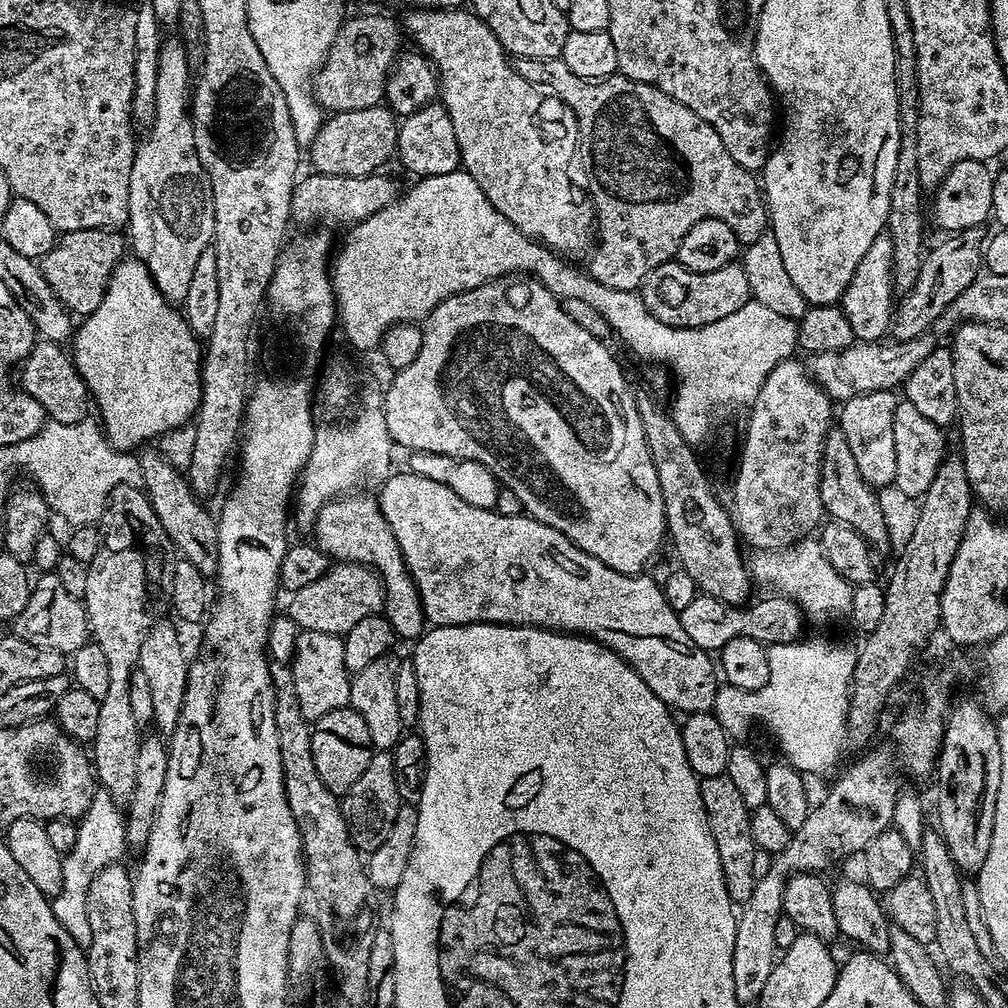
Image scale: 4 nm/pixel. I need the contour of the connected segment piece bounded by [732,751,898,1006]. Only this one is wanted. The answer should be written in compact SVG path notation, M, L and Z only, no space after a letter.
M871 752L861 755L857 764L850 765L837 778L836 785L825 794L824 801L809 811L806 822L802 822L802 826L793 831L790 846L773 855L770 871L756 882L754 894L750 894L747 905L739 909L734 934L732 973L734 994L740 1005L755 1005L759 1001L762 990L766 990L772 968L778 963L774 934L784 911L784 891L789 878L798 872L823 873L823 868L830 867L847 852L863 853L866 845L874 842L878 834L890 827L898 787L892 777L892 764L887 754Z

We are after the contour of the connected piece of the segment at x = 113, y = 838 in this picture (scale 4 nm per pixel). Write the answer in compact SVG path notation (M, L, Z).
M103 790L92 793L92 801L83 816L76 824L77 837L74 848L63 855L62 862L62 890L51 897L50 903L54 910L54 918L79 948L87 949L90 946L90 918L86 915L86 894L90 894L90 882L94 882L94 874L102 870L107 864L123 861L126 853L124 838L124 817L118 810L117 801L110 798L110 794Z

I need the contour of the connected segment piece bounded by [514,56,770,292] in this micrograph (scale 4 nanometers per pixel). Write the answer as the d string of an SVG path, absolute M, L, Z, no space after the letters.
M518 56L515 57L514 67L517 74L530 81L535 88L547 92L549 96L557 96L563 104L570 106L570 110L576 116L578 148L581 153L585 152L588 155L588 184L586 183L586 191L592 201L594 228L598 233L598 243L591 249L590 255L587 257L589 260L588 265L586 265L586 271L588 275L594 277L598 282L602 282L602 286L610 286L614 290L626 290L627 292L637 291L643 285L644 279L655 268L669 263L675 257L682 238L686 238L686 230L690 230L690 226L694 226L694 222L702 222L706 218L714 218L715 220L726 222L726 226L730 226L730 230L734 230L734 234L740 239L741 245L744 246L756 242L758 238L761 238L764 233L769 231L770 217L757 177L753 173L747 172L742 166L738 166L738 162L734 162L734 158L730 158L730 150L726 150L726 146L722 142L722 138L714 130L714 126L710 126L702 118L698 118L698 114L694 114L694 110L682 106L682 102L670 98L665 92L658 90L654 86L638 84L635 80L629 80L623 74L613 74L607 80L597 80L595 82L583 80L581 76L576 76L570 70L570 66L566 66L566 62L562 58L539 60L538 58Z

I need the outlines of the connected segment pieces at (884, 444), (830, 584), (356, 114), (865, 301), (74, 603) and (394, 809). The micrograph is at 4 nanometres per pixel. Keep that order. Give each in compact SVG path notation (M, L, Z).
M885 390L882 392L867 392L858 394L854 398L843 401L841 410L838 412L838 427L846 434L846 442L850 442L850 450L854 453L854 462L858 462L858 470L862 478L872 488L883 490L891 485L896 478L896 459L894 458L894 410L898 403L895 391Z
M812 538L799 540L789 548L779 552L753 551L750 556L750 575L757 585L773 584L775 591L788 596L800 605L805 613L812 616L832 616L835 612L845 611L851 605L853 585L849 584L838 570L830 566L819 542Z
M377 106L366 110L331 113L321 124L318 134L314 134L311 144L306 148L306 160L313 164L321 176L370 176L381 171L388 159L396 152L396 133L398 120L391 108Z
M887 234L874 238L874 246L862 254L854 276L838 301L839 308L850 322L855 339L860 342L880 342L889 335L894 319L894 289L892 287L892 259L894 246Z
M56 571L45 572L39 578L41 580L37 584L35 581L32 588L26 610L22 610L22 614L11 621L11 635L22 638L22 642L30 642L30 646L42 646L65 654L77 652L90 640L88 611L84 609L83 599L67 592Z
M376 750L373 751L370 766L366 766L362 778L358 778L358 782L354 782L354 786L350 786L350 790L340 800L340 809L346 818L348 833L361 854L378 850L378 846L386 842L402 803L398 794L399 785L391 751Z

